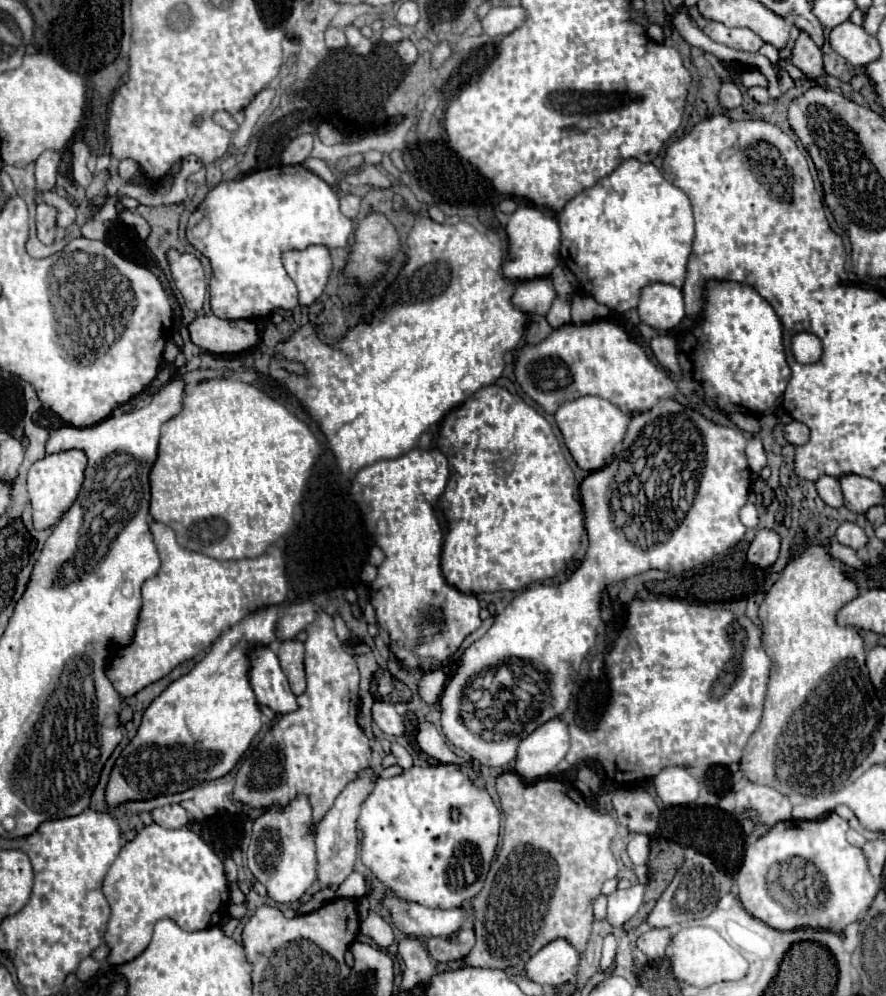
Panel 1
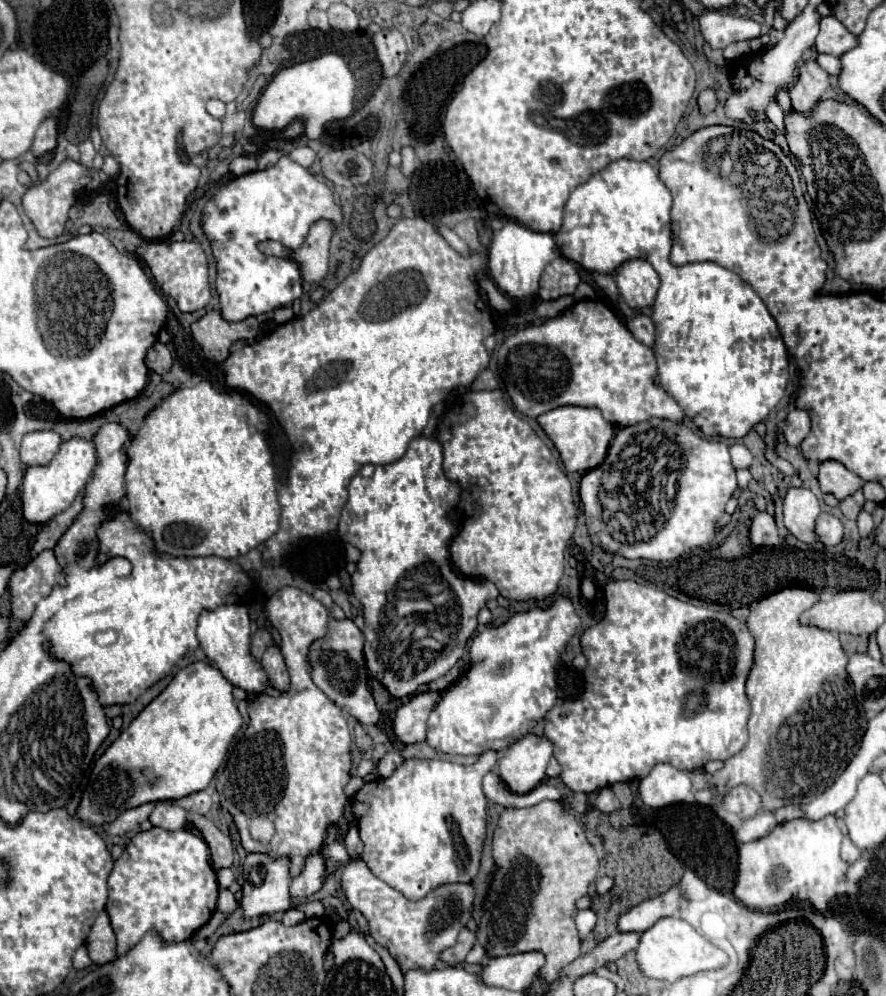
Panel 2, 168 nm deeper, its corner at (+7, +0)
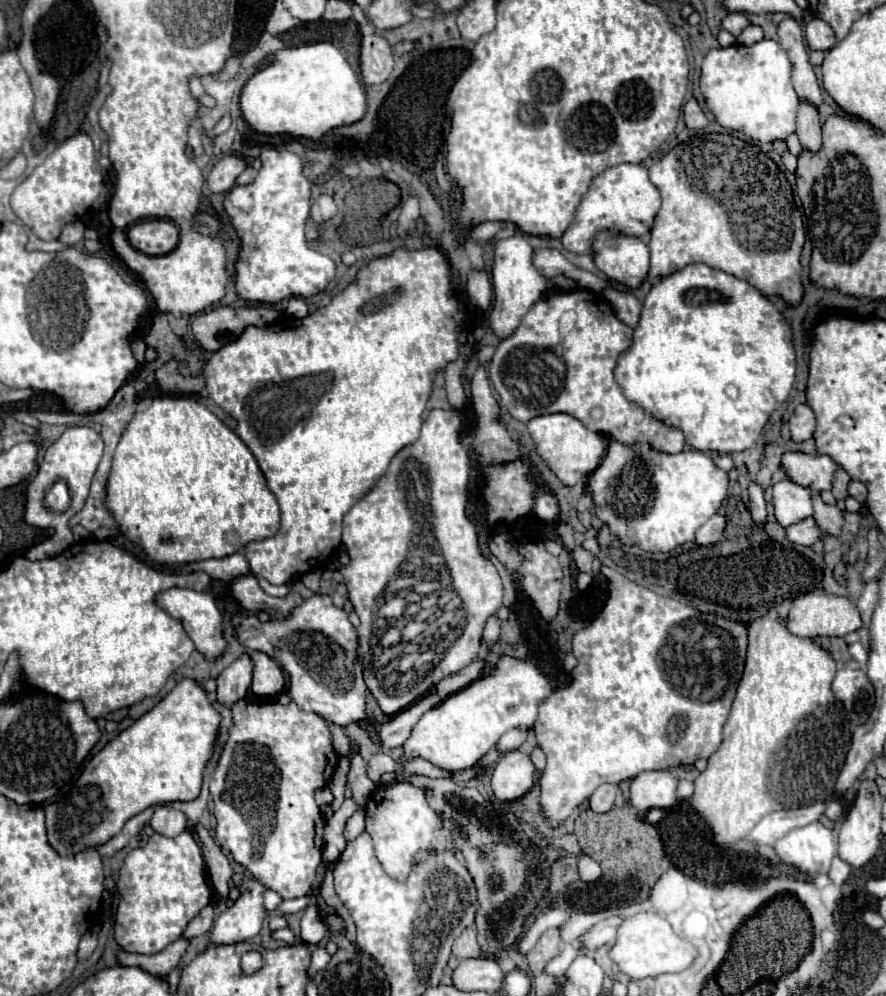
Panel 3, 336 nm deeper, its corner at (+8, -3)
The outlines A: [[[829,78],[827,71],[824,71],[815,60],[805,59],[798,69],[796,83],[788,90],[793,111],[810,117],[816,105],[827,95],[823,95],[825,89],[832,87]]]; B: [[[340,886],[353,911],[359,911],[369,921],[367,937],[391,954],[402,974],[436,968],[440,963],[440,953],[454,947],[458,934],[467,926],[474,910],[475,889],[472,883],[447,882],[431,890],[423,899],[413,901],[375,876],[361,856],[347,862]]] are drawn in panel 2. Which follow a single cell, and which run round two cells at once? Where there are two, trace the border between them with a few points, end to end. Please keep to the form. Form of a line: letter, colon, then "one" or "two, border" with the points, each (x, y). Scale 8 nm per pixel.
A: one
B: one

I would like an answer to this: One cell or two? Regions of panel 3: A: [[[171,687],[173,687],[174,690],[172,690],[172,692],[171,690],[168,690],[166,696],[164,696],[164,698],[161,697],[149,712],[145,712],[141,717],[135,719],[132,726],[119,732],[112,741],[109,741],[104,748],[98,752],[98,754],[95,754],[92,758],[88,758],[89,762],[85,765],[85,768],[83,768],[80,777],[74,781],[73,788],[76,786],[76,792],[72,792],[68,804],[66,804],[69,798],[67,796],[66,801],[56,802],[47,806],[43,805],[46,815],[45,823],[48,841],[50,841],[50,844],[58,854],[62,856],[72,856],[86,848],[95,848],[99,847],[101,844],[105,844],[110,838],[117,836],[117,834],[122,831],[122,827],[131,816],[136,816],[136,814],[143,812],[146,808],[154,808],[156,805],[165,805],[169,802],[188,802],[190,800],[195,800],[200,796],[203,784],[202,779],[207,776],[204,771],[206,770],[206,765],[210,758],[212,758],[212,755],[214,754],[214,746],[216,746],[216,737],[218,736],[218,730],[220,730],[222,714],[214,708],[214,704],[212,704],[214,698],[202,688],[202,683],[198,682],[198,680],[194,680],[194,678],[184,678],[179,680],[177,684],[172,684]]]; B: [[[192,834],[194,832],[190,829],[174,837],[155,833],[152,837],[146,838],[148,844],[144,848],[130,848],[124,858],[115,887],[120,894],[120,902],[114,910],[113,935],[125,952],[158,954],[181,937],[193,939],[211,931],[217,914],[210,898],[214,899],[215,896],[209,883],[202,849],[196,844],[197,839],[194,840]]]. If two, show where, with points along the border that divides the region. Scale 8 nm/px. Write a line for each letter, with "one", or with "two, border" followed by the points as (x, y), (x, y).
A: one
B: two, border (212, 904), (207, 904), (186, 925), (181, 933), (182, 936)

